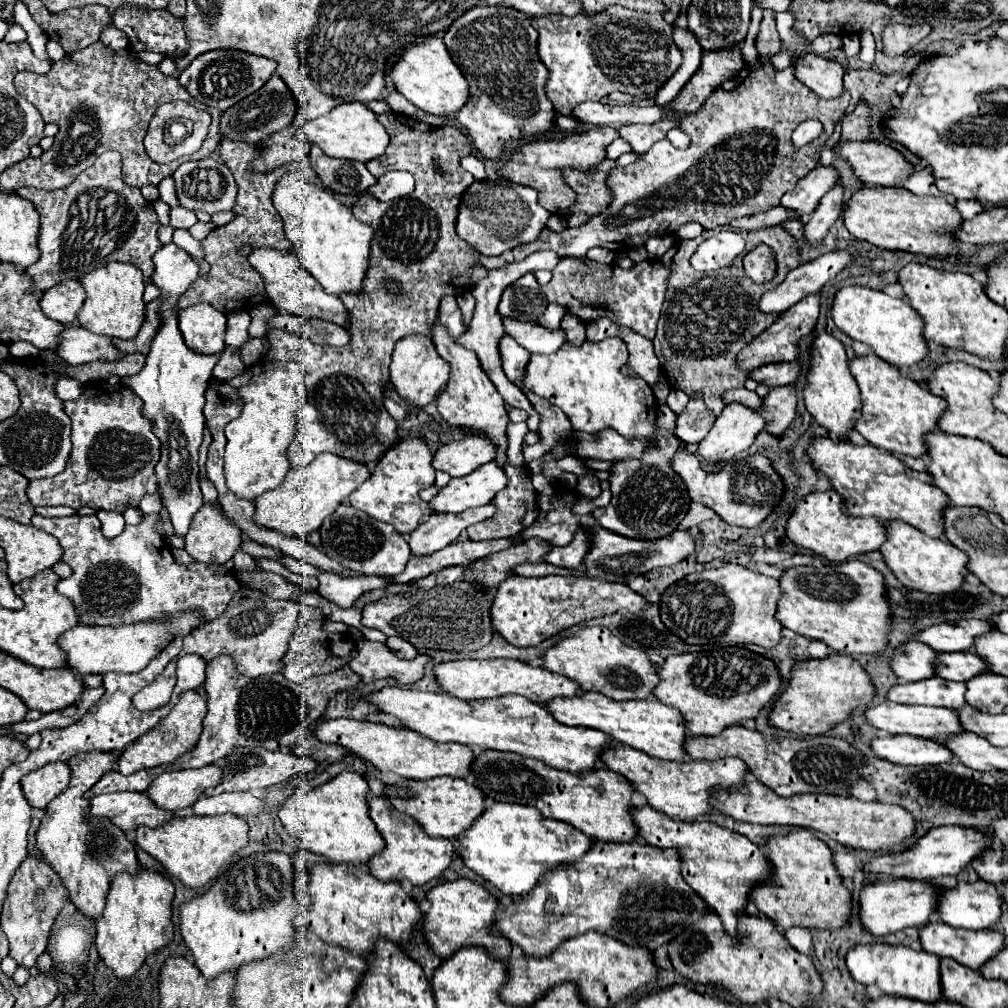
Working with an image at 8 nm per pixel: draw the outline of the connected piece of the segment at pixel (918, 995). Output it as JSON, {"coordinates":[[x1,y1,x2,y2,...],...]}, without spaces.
{"coordinates":[[865,944,855,946,845,956,849,974,865,984,877,986,883,994,889,996,903,996,923,1002,935,1002,941,998,941,984,939,984,939,958,931,956,923,950,915,952,907,946,889,946,889,944]]}

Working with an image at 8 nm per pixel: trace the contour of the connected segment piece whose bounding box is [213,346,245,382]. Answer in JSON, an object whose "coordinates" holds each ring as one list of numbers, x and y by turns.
{"coordinates":[[227,346,225,352,223,352,223,356,221,356,221,360,217,362,217,366,213,370,213,376,217,376,223,382,229,382,231,378,235,378,237,374,241,374,243,370,245,370,245,366,243,366,241,358,235,354,235,348]]}

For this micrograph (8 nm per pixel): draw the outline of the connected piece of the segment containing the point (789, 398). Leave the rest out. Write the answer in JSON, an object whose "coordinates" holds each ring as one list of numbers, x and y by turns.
{"coordinates":[[779,386,769,390,763,398,763,406,755,412,761,412,765,420,765,432,779,436,795,418,797,408,797,392,793,386]]}

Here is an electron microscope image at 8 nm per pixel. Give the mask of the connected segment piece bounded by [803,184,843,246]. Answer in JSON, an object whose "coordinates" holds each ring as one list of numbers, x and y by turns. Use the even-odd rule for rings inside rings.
{"coordinates":[[837,184,821,198,817,210,803,224,803,238,807,244,813,244,813,246,821,244,829,228,839,220,841,204,843,204,843,188]]}

